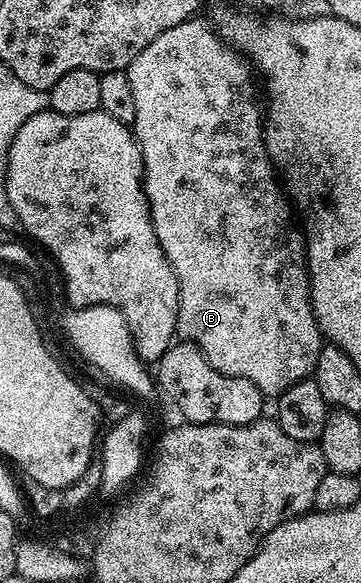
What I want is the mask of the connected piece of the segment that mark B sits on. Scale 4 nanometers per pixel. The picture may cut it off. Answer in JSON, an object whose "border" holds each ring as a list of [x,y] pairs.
{"border":[[[193,16],[182,24],[174,24],[174,28],[166,28],[162,36],[155,38],[151,44],[146,44],[146,48],[142,48],[138,56],[134,56],[126,71],[130,89],[134,92],[136,119],[131,129],[140,144],[144,161],[144,195],[152,208],[152,223],[154,234],[158,236],[158,244],[162,244],[162,252],[166,260],[170,260],[170,268],[174,268],[174,276],[178,276],[177,335],[183,341],[194,343],[218,372],[250,380],[250,384],[258,387],[260,393],[265,396],[278,396],[286,388],[315,375],[320,349],[326,345],[320,322],[312,311],[312,279],[306,234],[301,227],[300,230],[296,227],[296,222],[292,219],[293,203],[286,197],[285,187],[278,177],[276,167],[272,165],[272,156],[266,150],[262,98],[258,93],[257,79],[256,82],[252,79],[253,67],[241,51],[225,42],[217,31],[215,34],[206,23],[199,22],[200,20],[199,17]]]}

